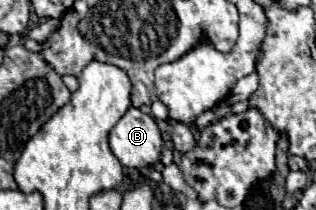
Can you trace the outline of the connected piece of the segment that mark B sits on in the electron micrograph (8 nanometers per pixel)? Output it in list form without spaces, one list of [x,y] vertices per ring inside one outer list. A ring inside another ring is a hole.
[[[130,107],[110,131],[110,149],[122,167],[144,169],[160,159],[164,141],[156,121]]]

